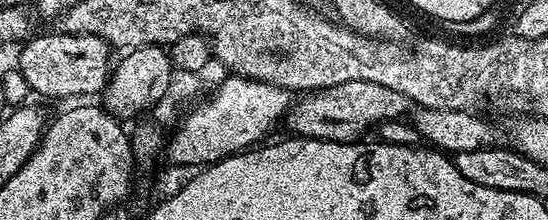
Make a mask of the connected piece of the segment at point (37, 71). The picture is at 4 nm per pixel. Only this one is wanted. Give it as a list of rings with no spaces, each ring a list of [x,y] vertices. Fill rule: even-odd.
[[[41,33],[30,36],[28,40],[20,46],[21,54],[17,57],[17,69],[21,72],[21,77],[25,80],[25,85],[29,89],[34,89],[41,97],[77,97],[73,99],[89,99],[92,93],[100,94],[104,90],[105,84],[109,82],[111,72],[111,60],[109,53],[111,47],[103,39],[95,35],[75,35],[74,33]]]

